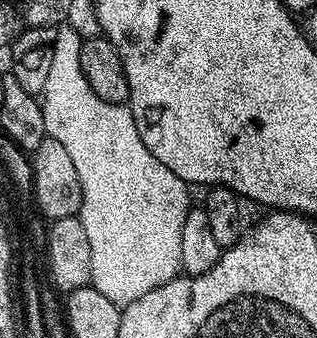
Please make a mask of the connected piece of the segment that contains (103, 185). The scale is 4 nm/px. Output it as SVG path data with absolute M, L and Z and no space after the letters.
M70 25L58 27L56 45L52 49L52 66L48 68L48 85L40 96L40 102L47 136L64 145L65 151L72 156L72 165L76 165L76 177L80 177L82 208L77 216L84 225L88 246L92 248L90 283L104 293L108 301L125 305L172 281L182 271L180 233L184 233L184 221L192 209L191 188L176 177L168 165L160 165L160 161L152 157L148 145L140 141L129 106L100 101L100 97L92 93L92 85L88 85L80 69L78 50L82 41L83 36L77 35Z

